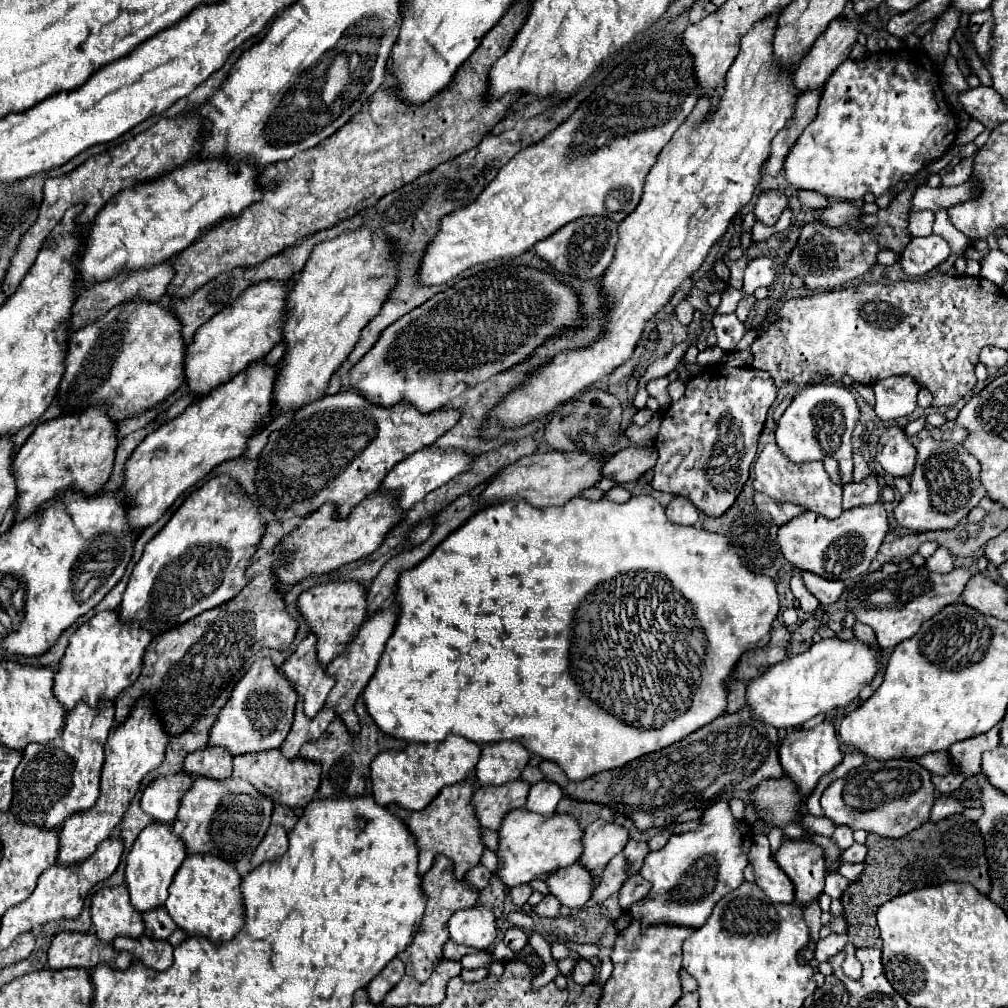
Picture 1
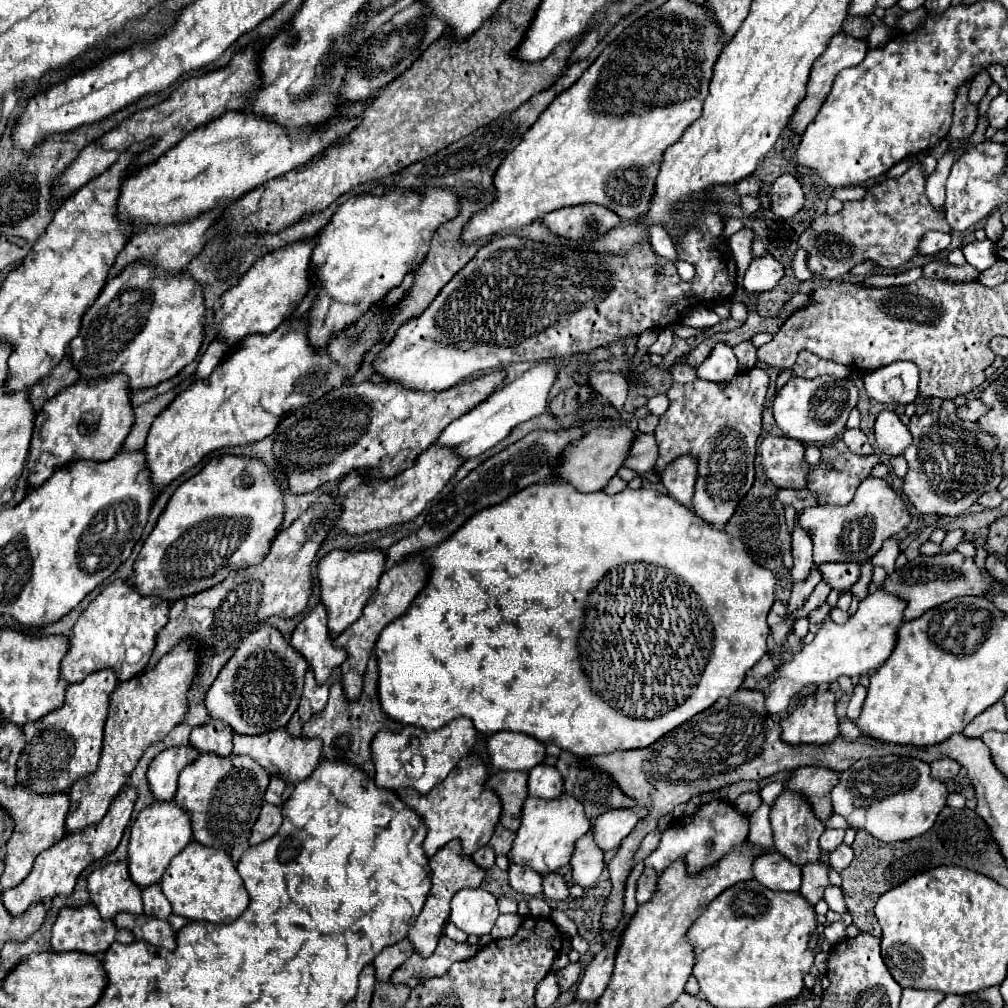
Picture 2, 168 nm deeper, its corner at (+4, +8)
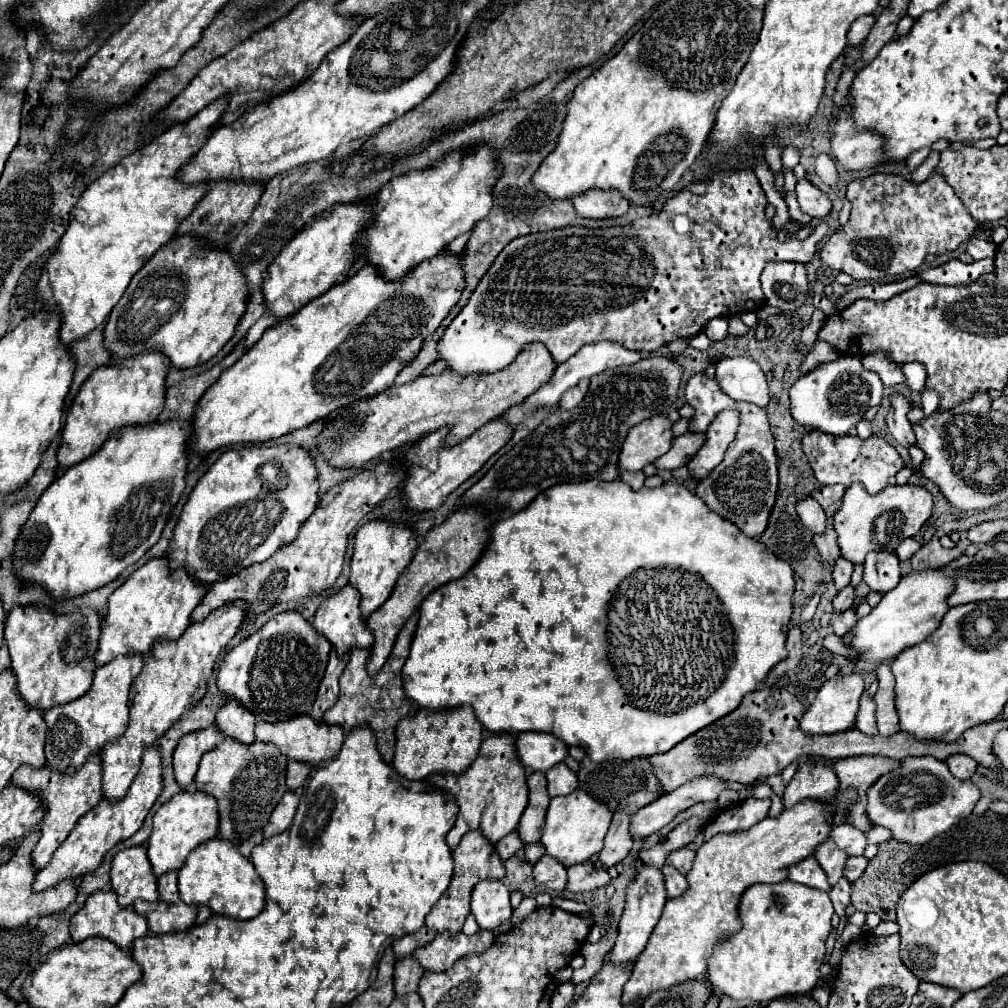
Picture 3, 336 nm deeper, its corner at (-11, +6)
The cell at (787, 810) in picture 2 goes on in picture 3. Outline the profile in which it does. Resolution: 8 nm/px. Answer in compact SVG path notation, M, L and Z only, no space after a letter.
M803 764L783 794L785 808L793 808L803 800L819 800L831 802L835 800L835 790L839 782L831 766L823 764Z

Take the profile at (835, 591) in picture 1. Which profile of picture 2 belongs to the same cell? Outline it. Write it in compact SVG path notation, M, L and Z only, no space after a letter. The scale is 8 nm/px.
M822 564L820 572L832 588L846 592L860 578L860 564Z

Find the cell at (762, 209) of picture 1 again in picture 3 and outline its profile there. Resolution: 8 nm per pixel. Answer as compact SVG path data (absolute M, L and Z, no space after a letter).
M807 178L797 182L797 202L801 212L811 218L825 218L831 212L831 202L825 192L815 188Z

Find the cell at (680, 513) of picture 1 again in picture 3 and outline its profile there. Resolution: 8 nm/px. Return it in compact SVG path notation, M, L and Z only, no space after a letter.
M723 410L723 412L717 414L717 418L707 428L707 434L705 434L707 440L705 440L705 444L687 462L689 474L695 480L701 480L701 478L709 476L711 470L721 464L727 446L735 438L737 426L739 426L739 418L737 418L735 410Z

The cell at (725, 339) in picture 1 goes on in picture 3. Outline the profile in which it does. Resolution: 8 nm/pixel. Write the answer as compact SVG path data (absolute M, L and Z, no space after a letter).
M721 358L715 366L715 380L727 396L737 402L753 402L757 406L769 404L769 386L765 374L753 358Z

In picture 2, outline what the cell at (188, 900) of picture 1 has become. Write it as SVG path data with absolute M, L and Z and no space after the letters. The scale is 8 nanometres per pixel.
M192 840L164 872L162 890L172 904L174 914L188 920L206 920L212 924L230 924L234 922L250 902L250 896L242 884L242 878L236 870L232 858L220 848L208 848Z

